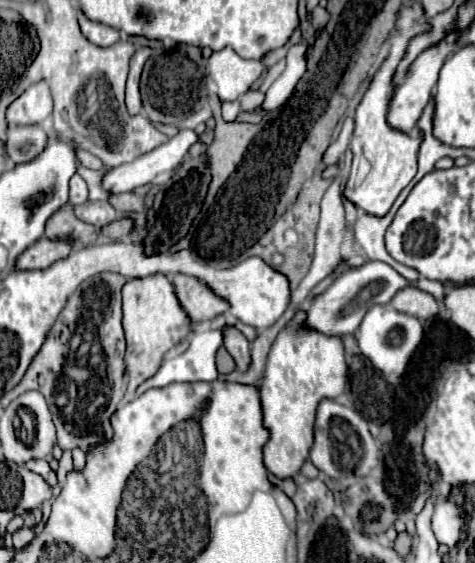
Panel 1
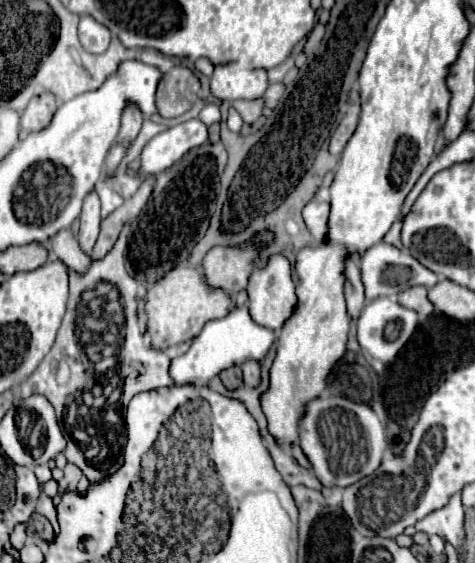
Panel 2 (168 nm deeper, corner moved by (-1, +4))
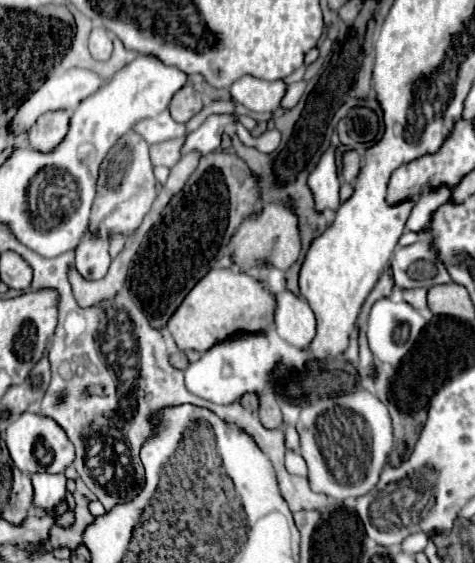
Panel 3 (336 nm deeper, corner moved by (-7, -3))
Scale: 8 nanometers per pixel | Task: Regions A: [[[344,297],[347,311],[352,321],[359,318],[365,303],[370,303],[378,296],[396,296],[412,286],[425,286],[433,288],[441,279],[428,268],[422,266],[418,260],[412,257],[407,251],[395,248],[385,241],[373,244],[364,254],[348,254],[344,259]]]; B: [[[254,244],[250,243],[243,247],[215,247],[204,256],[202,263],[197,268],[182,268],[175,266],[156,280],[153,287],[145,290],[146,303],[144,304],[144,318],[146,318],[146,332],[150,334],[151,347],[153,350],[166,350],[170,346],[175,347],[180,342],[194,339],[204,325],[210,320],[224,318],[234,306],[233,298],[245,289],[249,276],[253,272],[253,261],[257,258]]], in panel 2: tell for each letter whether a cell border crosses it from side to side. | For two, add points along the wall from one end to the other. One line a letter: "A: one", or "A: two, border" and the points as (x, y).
A: two, border (359, 255), (358, 267), (365, 302)
B: two, border (199, 267), (203, 280), (209, 286), (220, 288), (232, 298)

